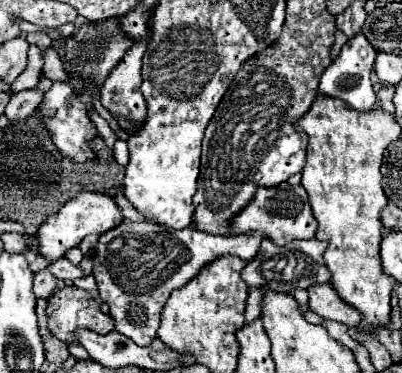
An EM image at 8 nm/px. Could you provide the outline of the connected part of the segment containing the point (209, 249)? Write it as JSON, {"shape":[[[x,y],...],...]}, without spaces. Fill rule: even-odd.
{"shape":[[[128,222],[126,226],[108,230],[96,244],[92,274],[102,302],[110,306],[110,316],[116,324],[114,330],[132,338],[138,346],[148,346],[156,338],[162,308],[174,288],[186,286],[202,268],[224,254],[240,256],[250,262],[256,256],[262,238],[264,234],[258,232],[214,236],[194,228],[170,230],[156,222]]]}

